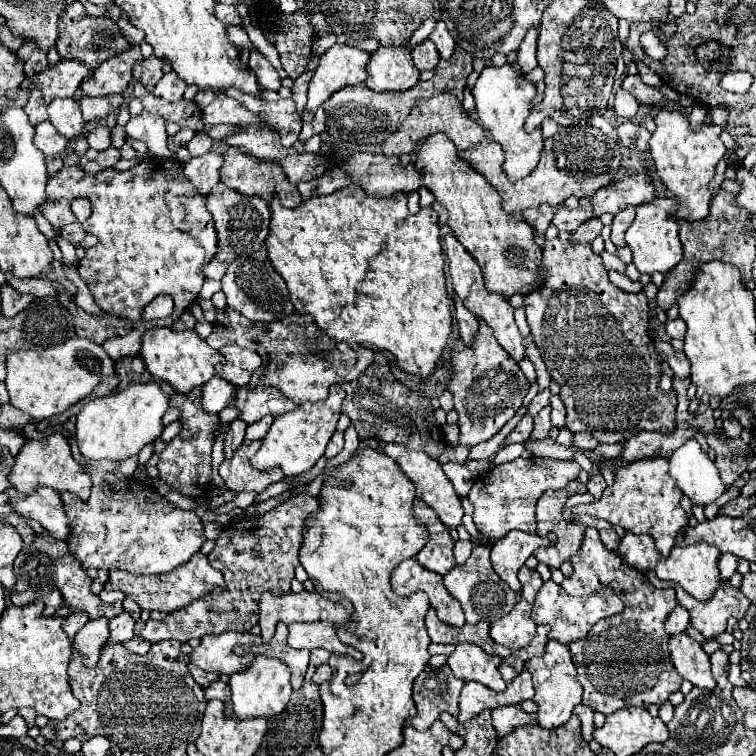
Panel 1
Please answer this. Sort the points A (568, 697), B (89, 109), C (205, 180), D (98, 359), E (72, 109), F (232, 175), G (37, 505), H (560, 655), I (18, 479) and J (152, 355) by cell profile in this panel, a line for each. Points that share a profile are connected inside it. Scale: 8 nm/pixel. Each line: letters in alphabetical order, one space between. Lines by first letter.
A H
B
C
D
E
F
G
I
J

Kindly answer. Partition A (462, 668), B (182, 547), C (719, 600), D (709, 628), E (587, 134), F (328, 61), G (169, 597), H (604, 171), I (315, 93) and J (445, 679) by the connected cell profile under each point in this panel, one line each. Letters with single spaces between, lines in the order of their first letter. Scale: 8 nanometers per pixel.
A
B
C D
E H
F I
G
J

